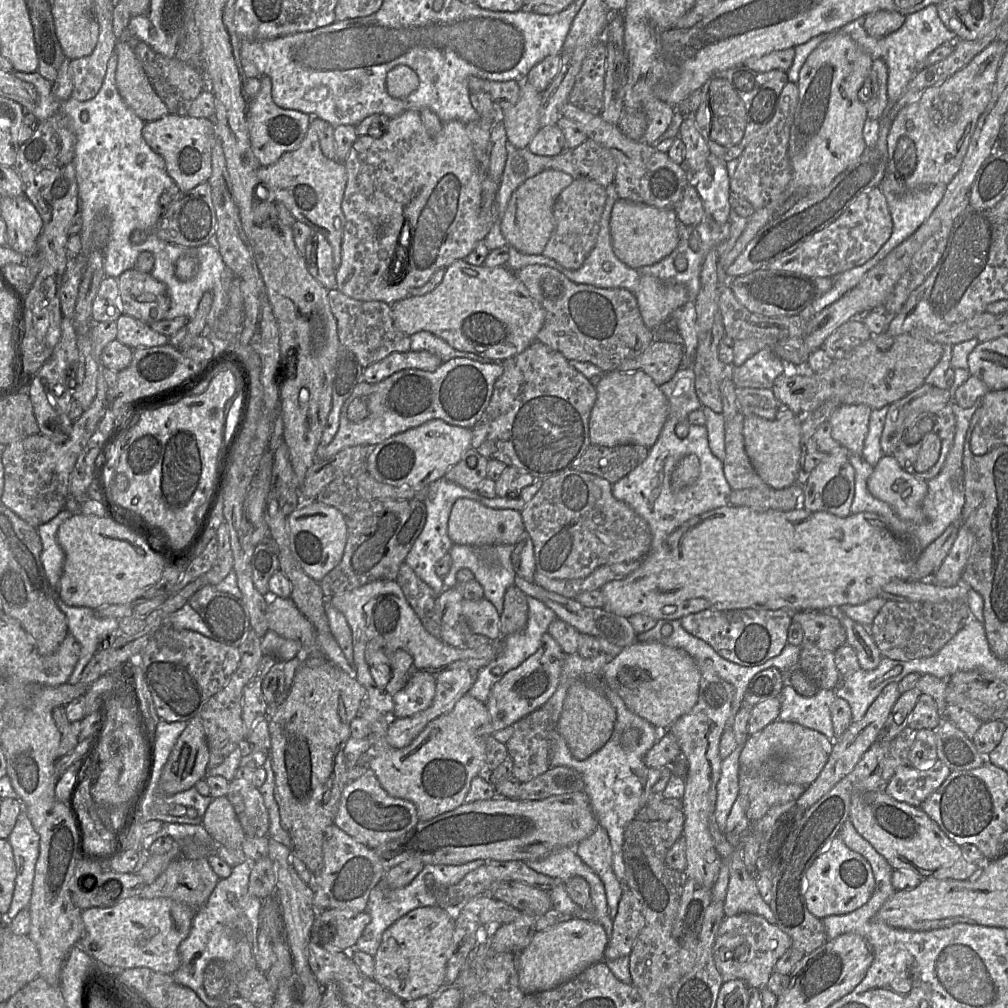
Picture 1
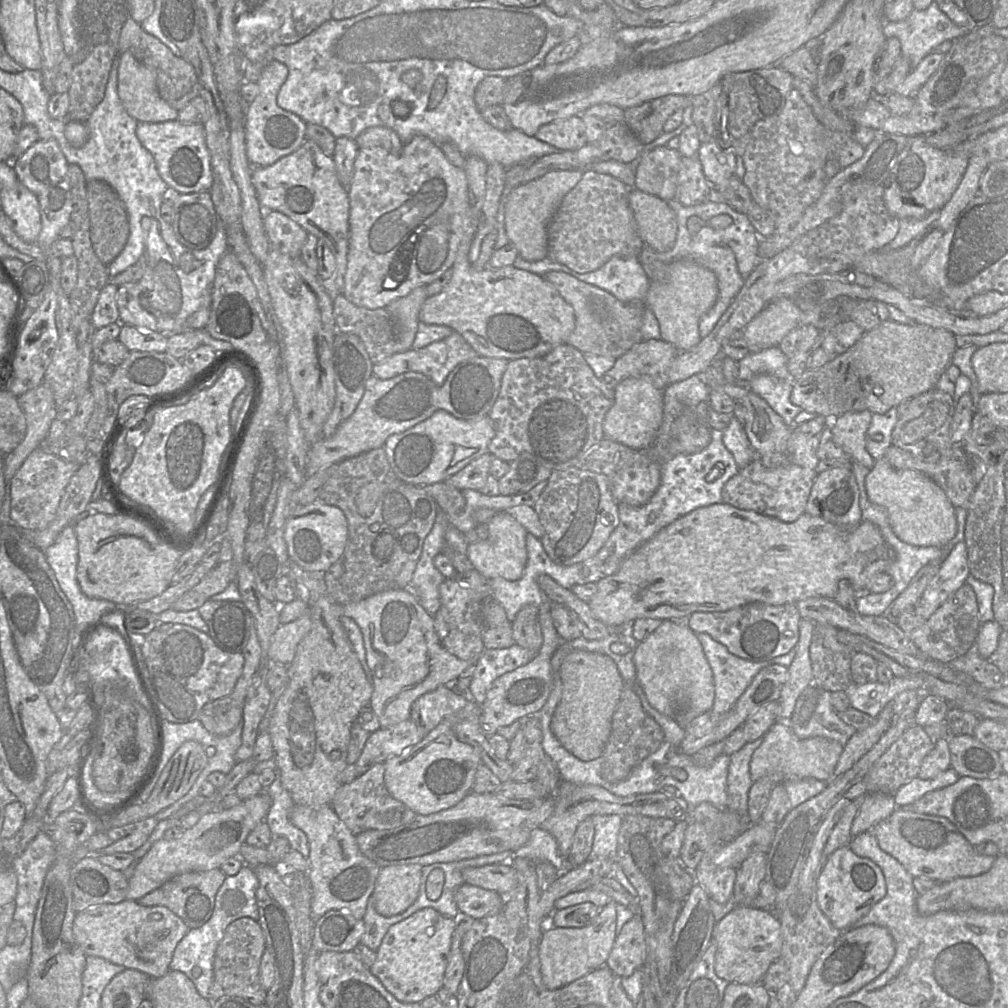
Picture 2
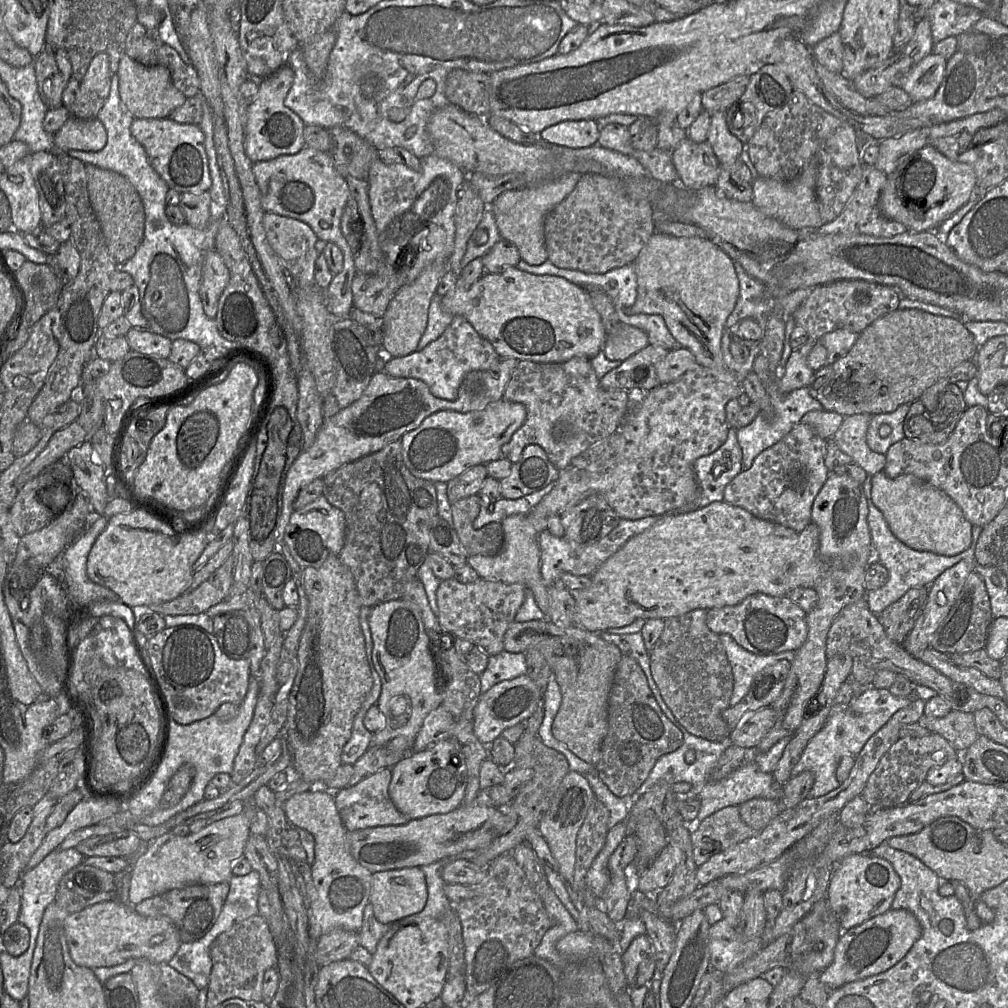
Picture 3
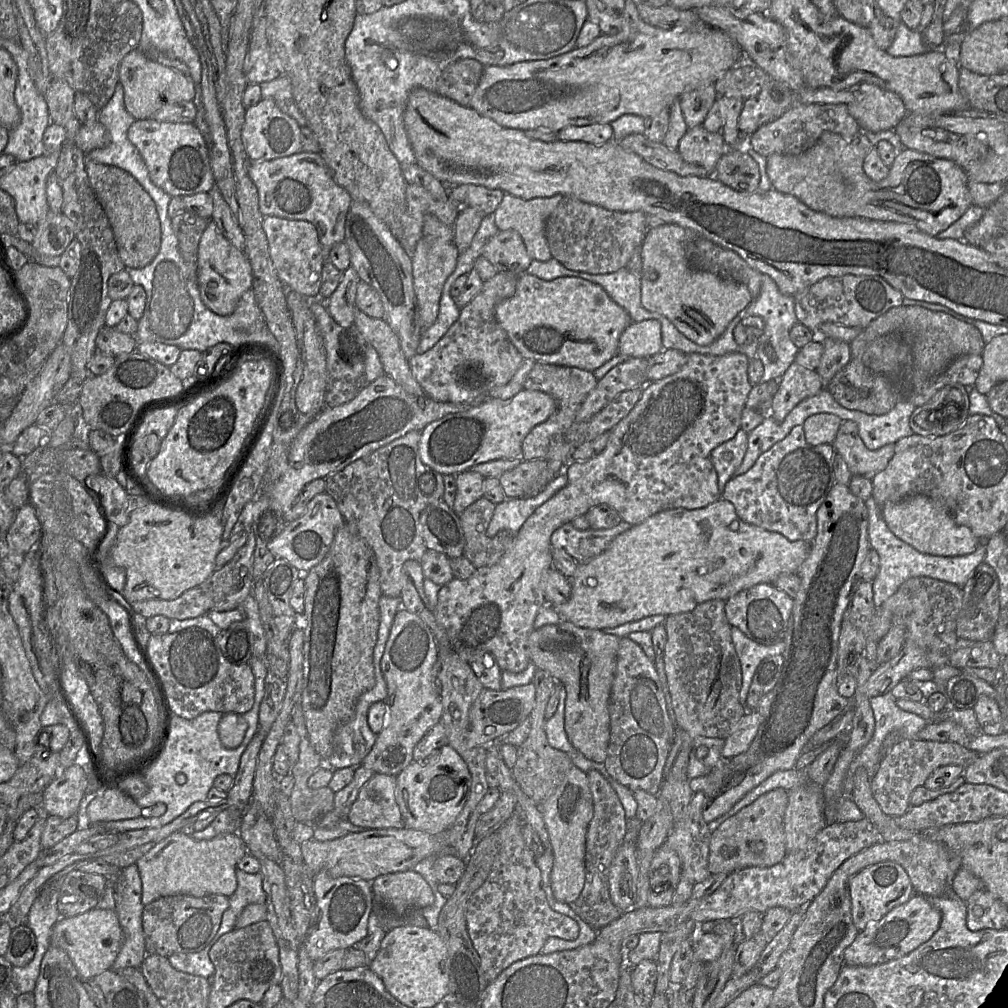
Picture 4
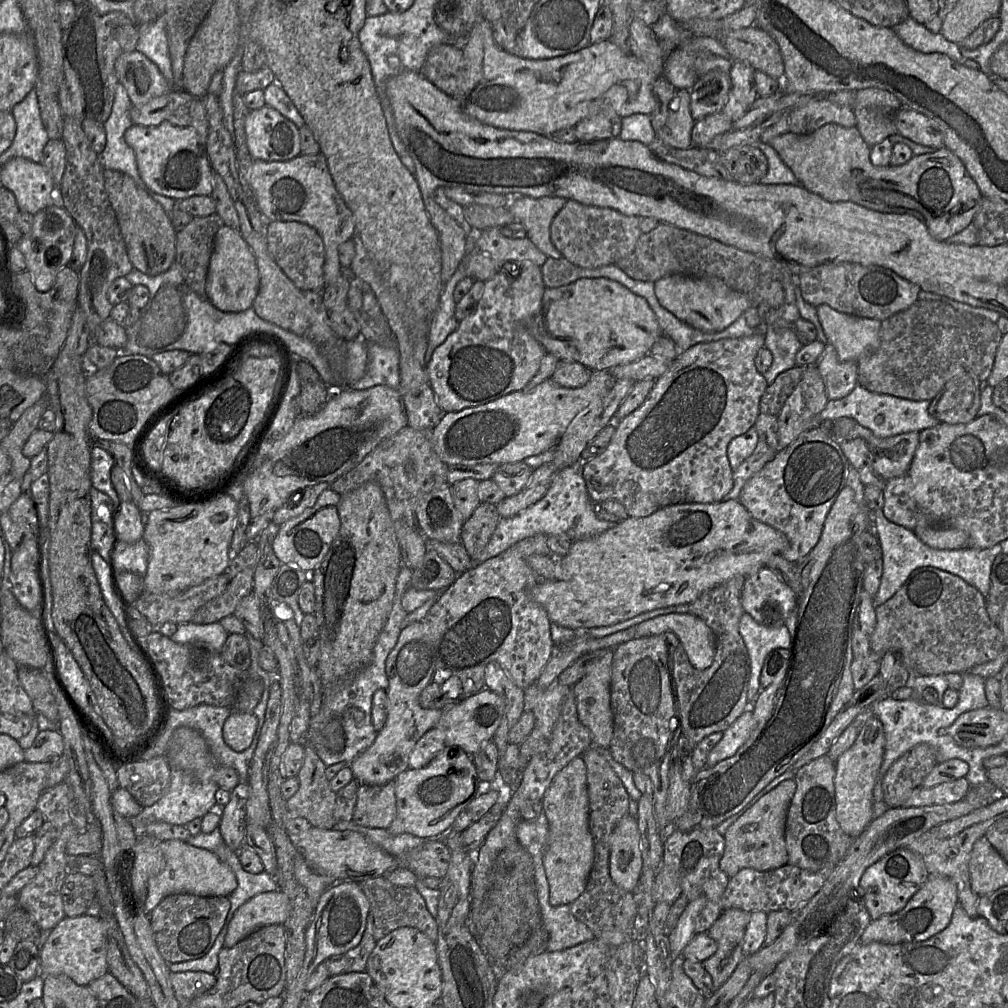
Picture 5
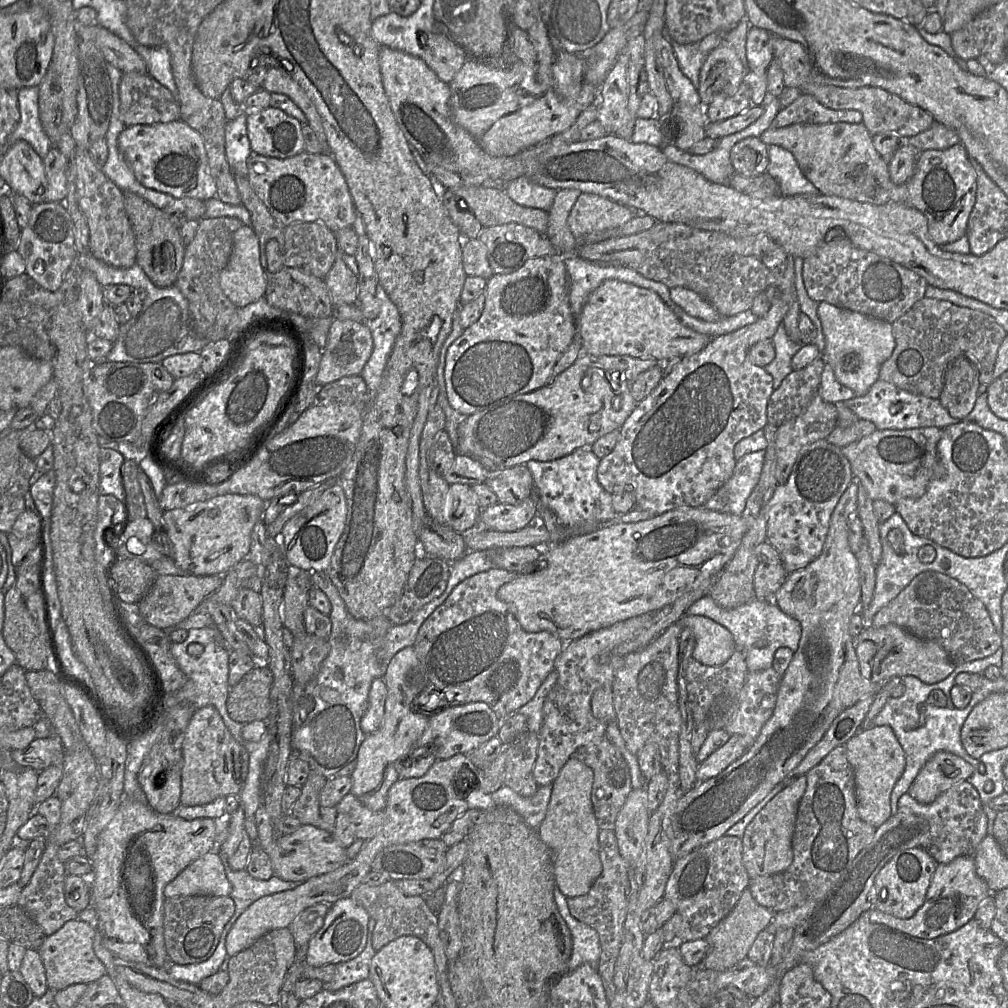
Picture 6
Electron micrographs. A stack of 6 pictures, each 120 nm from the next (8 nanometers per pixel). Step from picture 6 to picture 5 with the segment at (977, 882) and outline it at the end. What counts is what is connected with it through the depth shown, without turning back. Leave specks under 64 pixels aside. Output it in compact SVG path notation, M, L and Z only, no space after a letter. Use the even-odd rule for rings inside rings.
M929 876L928 881L901 911L872 921L861 935L859 943L866 945L872 942L899 944L927 941L949 925L957 905L958 895L955 884L945 877Z

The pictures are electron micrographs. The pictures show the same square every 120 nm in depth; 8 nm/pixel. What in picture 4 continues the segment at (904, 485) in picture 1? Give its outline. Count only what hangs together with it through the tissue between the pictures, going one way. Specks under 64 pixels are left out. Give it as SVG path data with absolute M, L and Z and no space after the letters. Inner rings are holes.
M913 495L897 502L887 502L880 510L891 532L921 553L955 557L971 554L979 546L979 539L967 526L958 524L941 502L928 496Z

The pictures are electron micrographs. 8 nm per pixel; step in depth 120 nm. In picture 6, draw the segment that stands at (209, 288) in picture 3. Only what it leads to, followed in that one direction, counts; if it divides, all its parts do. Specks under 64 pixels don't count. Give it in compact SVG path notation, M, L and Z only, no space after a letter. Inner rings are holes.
M242 225L233 235L233 251L229 262L220 274L220 286L228 299L241 308L264 296L267 278L260 263L258 237L251 226Z

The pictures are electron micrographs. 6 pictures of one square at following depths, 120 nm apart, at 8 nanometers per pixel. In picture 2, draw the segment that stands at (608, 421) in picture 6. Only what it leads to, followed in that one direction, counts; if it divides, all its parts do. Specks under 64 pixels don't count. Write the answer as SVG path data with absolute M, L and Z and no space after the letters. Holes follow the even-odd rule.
M440 409L412 428L389 436L383 448L397 477L409 484L429 485L444 482L471 461L488 453L495 433L494 423L488 415L475 420L462 420Z

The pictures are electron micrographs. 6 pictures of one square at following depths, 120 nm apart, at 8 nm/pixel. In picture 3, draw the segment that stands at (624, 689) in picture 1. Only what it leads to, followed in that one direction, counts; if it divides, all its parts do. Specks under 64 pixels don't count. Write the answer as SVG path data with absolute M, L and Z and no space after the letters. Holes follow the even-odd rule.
M696 609L664 620L664 630L650 651L651 671L662 698L689 733L714 742L729 741L731 730L722 718L722 712L731 707L734 677L719 635L712 632L706 624L707 612L705 609Z

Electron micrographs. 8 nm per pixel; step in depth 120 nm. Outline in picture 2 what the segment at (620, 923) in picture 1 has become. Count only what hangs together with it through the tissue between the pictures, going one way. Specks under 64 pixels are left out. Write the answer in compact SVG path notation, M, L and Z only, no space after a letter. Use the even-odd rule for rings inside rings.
M635 913L617 934L606 965L616 976L630 976L636 970L643 968L648 954L649 948L642 915Z

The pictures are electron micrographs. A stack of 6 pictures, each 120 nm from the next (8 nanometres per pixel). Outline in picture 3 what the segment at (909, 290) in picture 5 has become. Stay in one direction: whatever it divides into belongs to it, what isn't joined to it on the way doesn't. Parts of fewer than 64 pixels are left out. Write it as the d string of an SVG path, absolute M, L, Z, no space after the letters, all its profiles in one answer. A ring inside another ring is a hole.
M844 279L818 285L794 313L796 325L806 329L809 337L820 339L836 328L861 333L873 321L898 309L902 296L889 286L861 279Z

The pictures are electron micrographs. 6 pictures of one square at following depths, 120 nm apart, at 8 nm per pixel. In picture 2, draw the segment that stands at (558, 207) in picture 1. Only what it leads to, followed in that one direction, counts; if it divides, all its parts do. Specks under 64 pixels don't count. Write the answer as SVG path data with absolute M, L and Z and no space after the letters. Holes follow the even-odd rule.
M585 170L548 225L547 258L583 274L599 269L615 255L638 257L645 245L629 205L631 190L611 175Z

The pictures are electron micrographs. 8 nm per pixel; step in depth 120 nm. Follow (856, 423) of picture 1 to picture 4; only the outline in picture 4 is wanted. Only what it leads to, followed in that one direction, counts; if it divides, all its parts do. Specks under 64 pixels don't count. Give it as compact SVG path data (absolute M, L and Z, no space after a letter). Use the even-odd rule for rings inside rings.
M850 420L842 421L832 445L846 461L852 475L870 480L887 467L895 449L895 444L887 444L877 450L869 450L859 435L858 425Z

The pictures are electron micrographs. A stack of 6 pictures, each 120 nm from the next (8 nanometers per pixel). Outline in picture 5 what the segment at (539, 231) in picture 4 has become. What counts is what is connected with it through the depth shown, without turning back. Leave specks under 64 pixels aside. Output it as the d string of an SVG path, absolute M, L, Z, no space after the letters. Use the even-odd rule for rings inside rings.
M515 196L507 207L515 222L523 225L526 237L546 256L558 259L562 258L562 254L551 241L550 227L554 217L567 201L568 199L562 197Z

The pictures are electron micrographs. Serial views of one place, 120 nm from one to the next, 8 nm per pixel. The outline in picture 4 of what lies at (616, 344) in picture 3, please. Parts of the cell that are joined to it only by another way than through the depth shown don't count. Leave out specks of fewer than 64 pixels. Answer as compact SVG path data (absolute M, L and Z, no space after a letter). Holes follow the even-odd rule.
M657 320L631 322L619 338L618 354L626 358L649 358L662 350L661 325Z

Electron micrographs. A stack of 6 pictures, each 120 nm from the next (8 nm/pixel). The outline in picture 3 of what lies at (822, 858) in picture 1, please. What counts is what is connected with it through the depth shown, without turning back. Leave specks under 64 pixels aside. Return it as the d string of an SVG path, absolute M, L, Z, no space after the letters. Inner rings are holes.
M851 854L835 864L831 873L826 898L837 916L843 931L891 909L901 880L890 862L873 855Z

